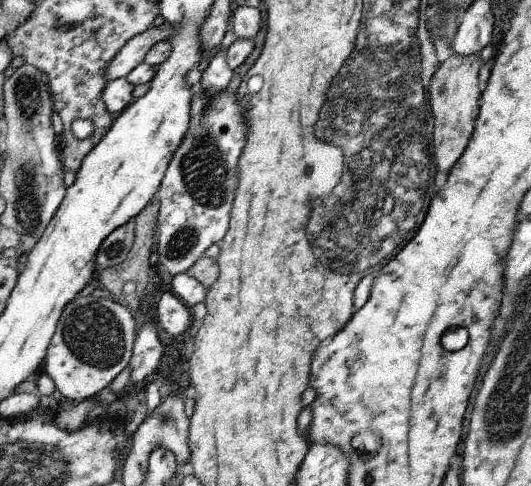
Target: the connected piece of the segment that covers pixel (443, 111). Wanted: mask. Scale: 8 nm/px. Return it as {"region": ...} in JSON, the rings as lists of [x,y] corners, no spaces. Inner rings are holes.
{"region":[[[481,53],[473,56],[451,54],[438,66],[437,72],[431,78],[428,102],[434,120],[434,163],[437,171],[449,174],[452,166],[461,158],[465,147],[473,134],[475,118],[479,116],[480,98],[479,70],[483,66]]]}

